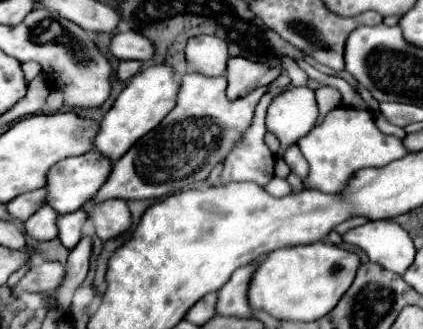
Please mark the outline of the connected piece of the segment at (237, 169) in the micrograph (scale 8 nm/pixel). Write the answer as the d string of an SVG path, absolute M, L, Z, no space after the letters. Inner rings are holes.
M276 89L272 93L266 93L260 103L256 105L254 119L250 127L244 131L236 147L228 153L224 161L224 171L222 171L222 183L230 181L254 181L258 185L266 185L274 177L274 153L264 143L264 117L266 117L266 107L270 101L282 93L284 89Z

